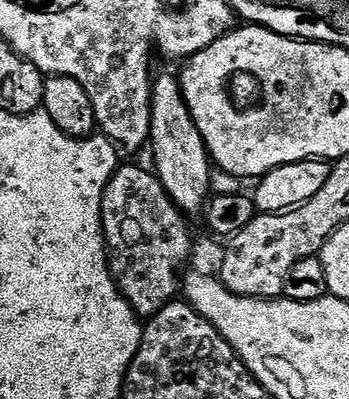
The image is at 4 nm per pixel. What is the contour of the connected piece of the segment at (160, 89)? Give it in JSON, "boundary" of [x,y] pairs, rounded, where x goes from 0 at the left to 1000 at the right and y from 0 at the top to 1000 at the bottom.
{"boundary":[[[450,190],[436,206],[436,316],[430,376],[447,446],[476,469],[487,499],[530,539],[567,536],[596,514],[607,471],[613,406],[596,391],[579,338],[544,288],[513,201],[501,190]]]}

